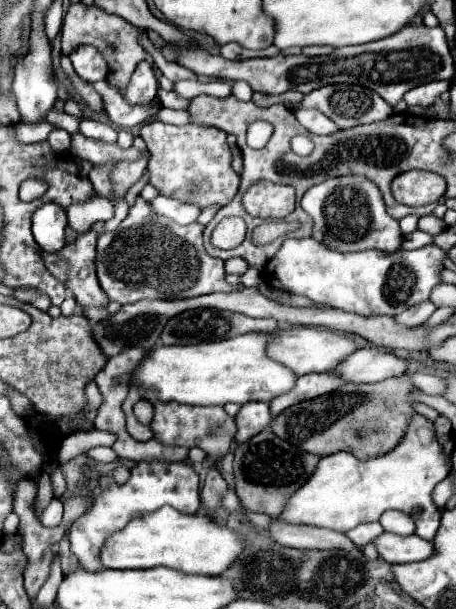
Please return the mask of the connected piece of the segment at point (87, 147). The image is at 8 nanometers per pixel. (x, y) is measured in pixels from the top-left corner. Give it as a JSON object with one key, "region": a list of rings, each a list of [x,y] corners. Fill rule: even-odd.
{"region":[[[81,133],[71,135],[71,153],[91,161],[93,165],[105,165],[105,163],[119,163],[119,161],[135,161],[143,157],[141,151],[135,147],[121,149],[117,143],[105,143],[101,139],[89,139]]]}

